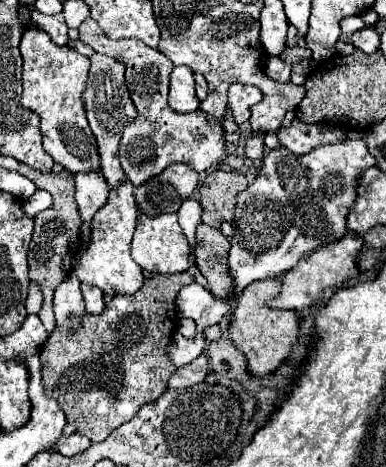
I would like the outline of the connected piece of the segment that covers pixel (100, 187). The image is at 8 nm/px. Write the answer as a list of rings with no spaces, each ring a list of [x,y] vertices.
[[[88,172],[88,174],[76,174],[76,204],[82,216],[82,228],[80,238],[84,242],[90,242],[90,222],[94,214],[108,202],[108,184],[100,172]]]

